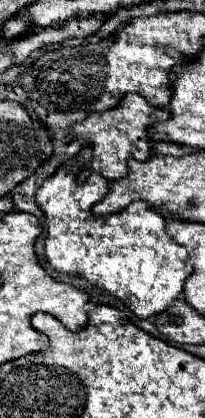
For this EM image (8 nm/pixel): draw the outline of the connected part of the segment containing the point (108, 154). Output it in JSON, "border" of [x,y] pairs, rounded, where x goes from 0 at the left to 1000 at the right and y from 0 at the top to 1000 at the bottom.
{"border":[[[605,227],[566,256],[517,261],[498,270],[439,270],[400,289],[361,294],[332,313],[341,337],[390,337],[390,361],[449,361],[449,400],[439,414],[468,409],[507,419],[527,433],[566,433],[615,423],[615,380],[663,376],[673,385],[712,385],[732,366],[732,333],[712,323],[712,304],[741,294],[790,294],[829,280],[820,261],[761,261],[712,246],[683,227]]]}

